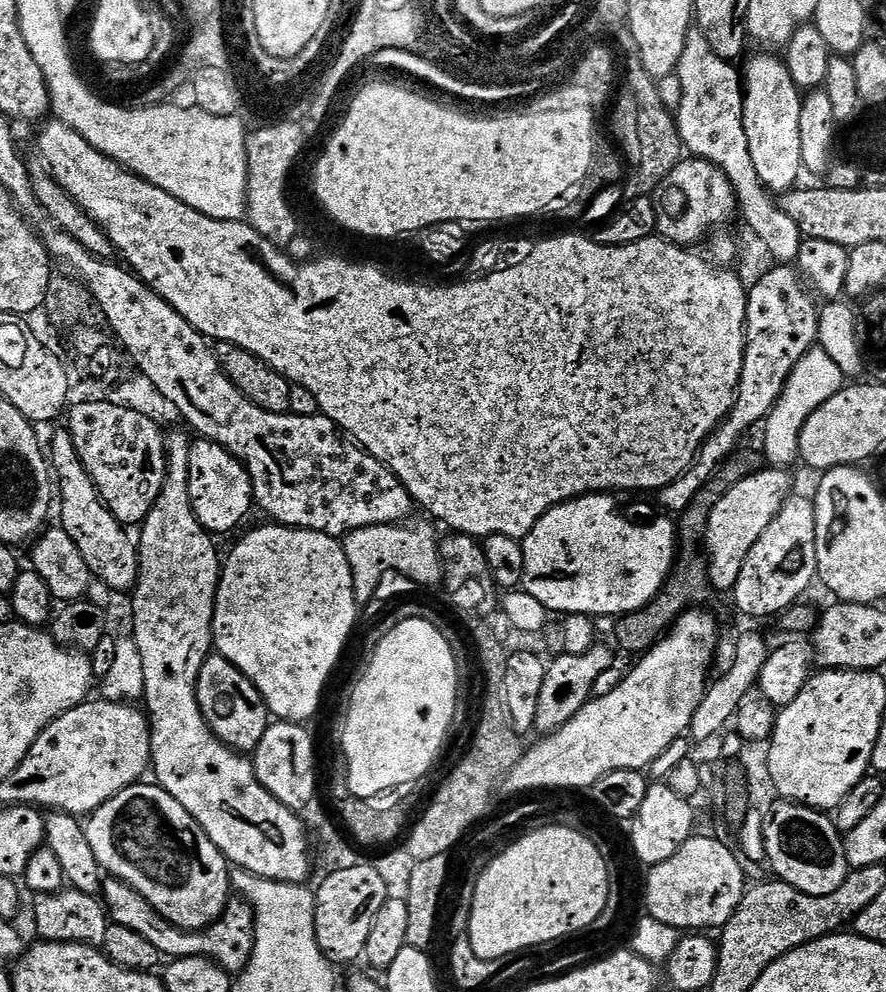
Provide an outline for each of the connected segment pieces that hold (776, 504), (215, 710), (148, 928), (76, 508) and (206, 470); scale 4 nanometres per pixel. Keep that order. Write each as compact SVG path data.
M765 466L760 471L742 478L738 486L730 486L726 494L718 498L714 510L710 512L710 522L706 522L706 534L702 545L703 555L708 562L708 581L717 593L731 593L733 586L746 566L746 557L754 550L754 542L762 538L762 533L782 510L789 496L793 495L791 471L775 466Z
M209 654L206 662L202 662L202 670L196 683L196 701L208 729L233 752L241 754L255 753L258 742L262 742L262 734L266 734L270 723L270 713L264 705L262 694L224 656Z
M108 878L102 884L102 903L110 917L111 923L126 926L134 930L134 934L142 934L150 946L160 951L161 957L179 958L181 956L205 956L229 974L243 972L252 957L254 934L256 933L256 918L252 915L252 907L243 898L229 899L224 915L203 930L185 930L176 928L169 920L161 916L160 911L142 894L138 894L124 881Z
M67 431L60 433L52 440L50 448L50 464L58 477L58 512L60 508L59 523L70 534L74 546L82 554L86 566L91 570L97 581L105 583L116 594L135 589L136 577L140 574L138 548L127 536L125 525L116 519L108 505L100 499L100 492L90 474L84 469L84 464L78 458L72 438Z
M203 438L192 440L188 463L188 485L194 514L209 534L234 531L247 518L248 511L254 508L252 479L248 477L244 465L213 440Z

